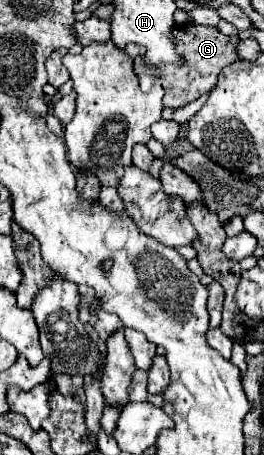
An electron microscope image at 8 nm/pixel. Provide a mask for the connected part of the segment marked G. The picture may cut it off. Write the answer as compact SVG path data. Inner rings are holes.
M181 25L179 33L179 53L187 57L187 65L175 69L175 65L167 65L163 71L163 105L165 107L183 107L195 99L199 99L203 93L209 93L217 85L217 75L225 65L231 65L237 61L237 37L223 35L217 27L209 25Z

